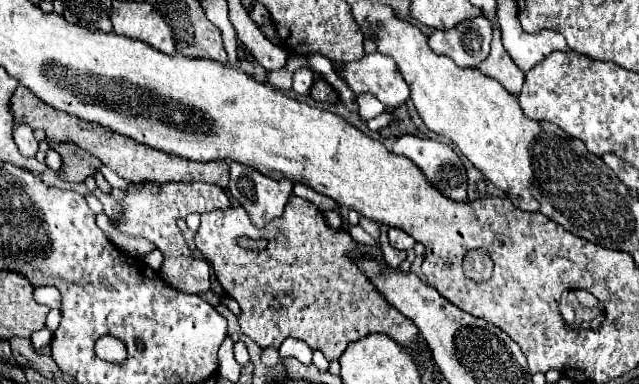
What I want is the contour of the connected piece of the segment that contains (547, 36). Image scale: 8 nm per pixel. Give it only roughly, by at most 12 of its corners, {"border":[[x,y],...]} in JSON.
{"border":[[509,28],[505,48],[529,72],[553,50],[565,50],[559,32],[527,34]]}

